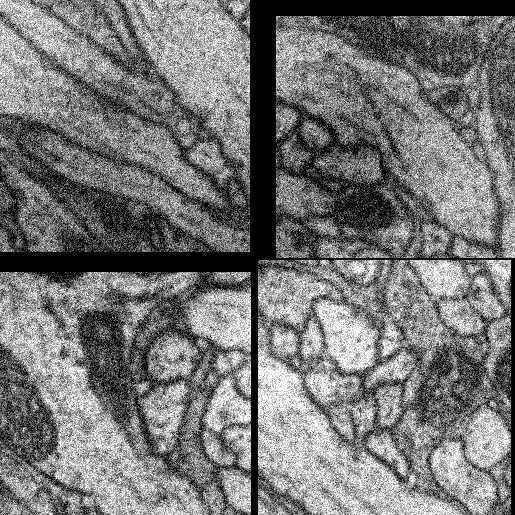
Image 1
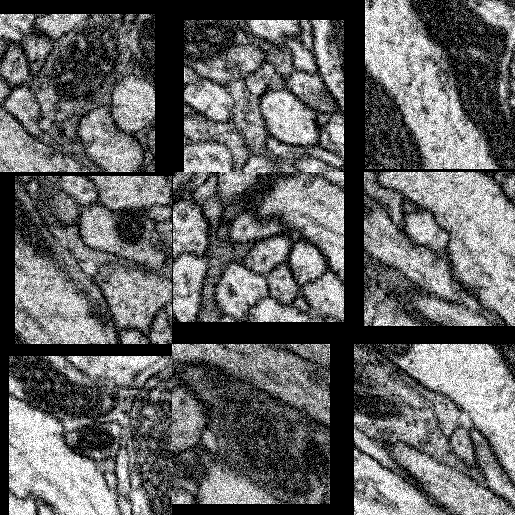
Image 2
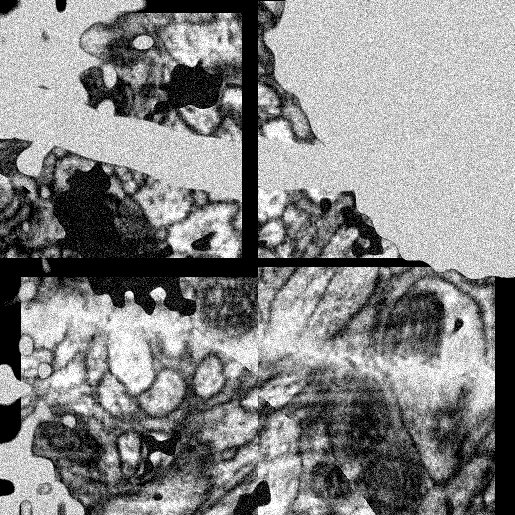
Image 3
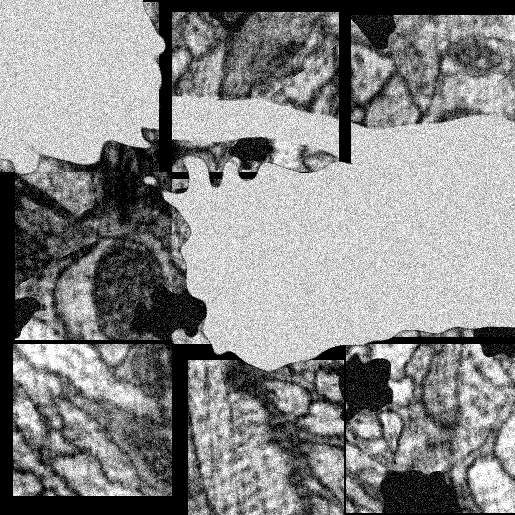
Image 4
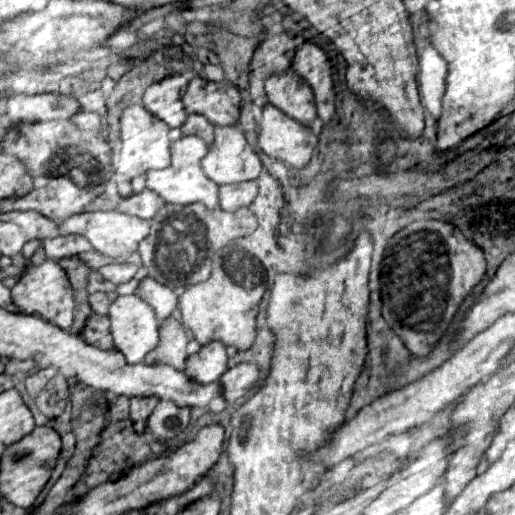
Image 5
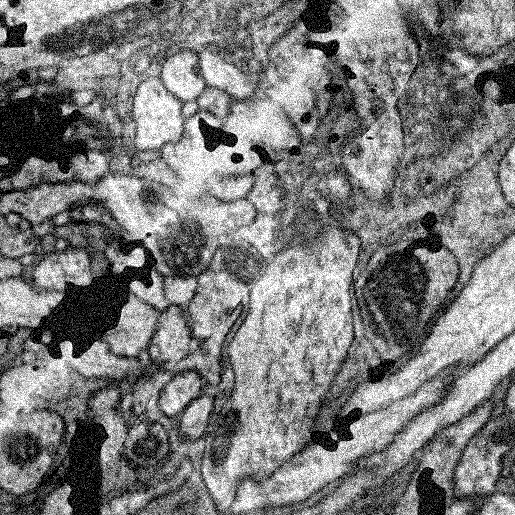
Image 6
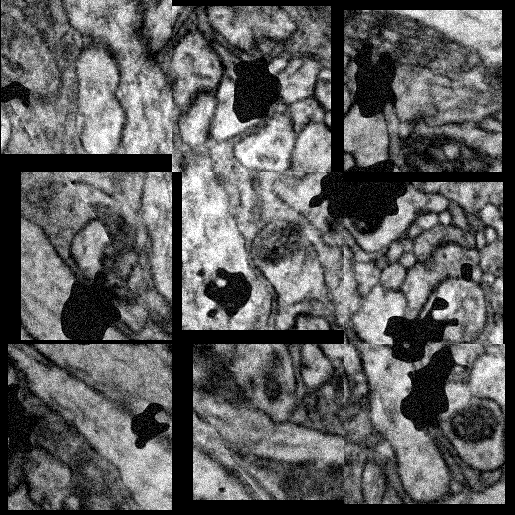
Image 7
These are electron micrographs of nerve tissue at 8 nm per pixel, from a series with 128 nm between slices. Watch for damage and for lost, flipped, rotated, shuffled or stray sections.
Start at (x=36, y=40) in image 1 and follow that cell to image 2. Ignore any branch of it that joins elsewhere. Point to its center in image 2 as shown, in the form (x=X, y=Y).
(x=484, y=511)

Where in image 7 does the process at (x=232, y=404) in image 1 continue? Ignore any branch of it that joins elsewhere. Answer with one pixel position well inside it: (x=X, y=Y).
(x=270, y=150)

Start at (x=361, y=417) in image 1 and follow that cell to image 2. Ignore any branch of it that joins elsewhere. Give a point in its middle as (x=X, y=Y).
(x=15, y=70)

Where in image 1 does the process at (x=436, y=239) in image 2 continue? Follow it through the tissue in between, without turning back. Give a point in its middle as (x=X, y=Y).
(x=207, y=155)

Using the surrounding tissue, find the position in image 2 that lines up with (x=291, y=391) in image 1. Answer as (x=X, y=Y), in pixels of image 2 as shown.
(x=488, y=199)

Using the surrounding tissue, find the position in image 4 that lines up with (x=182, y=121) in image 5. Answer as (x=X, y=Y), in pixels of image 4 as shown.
(x=362, y=95)

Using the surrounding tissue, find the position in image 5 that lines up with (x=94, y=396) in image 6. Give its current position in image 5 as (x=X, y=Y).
(x=90, y=403)

